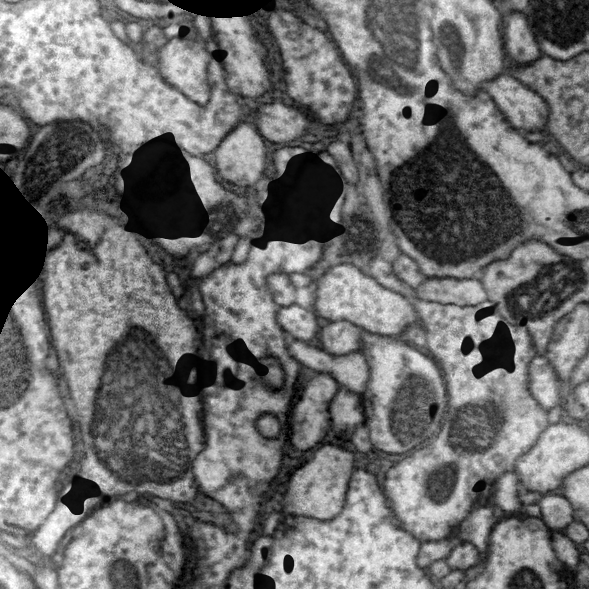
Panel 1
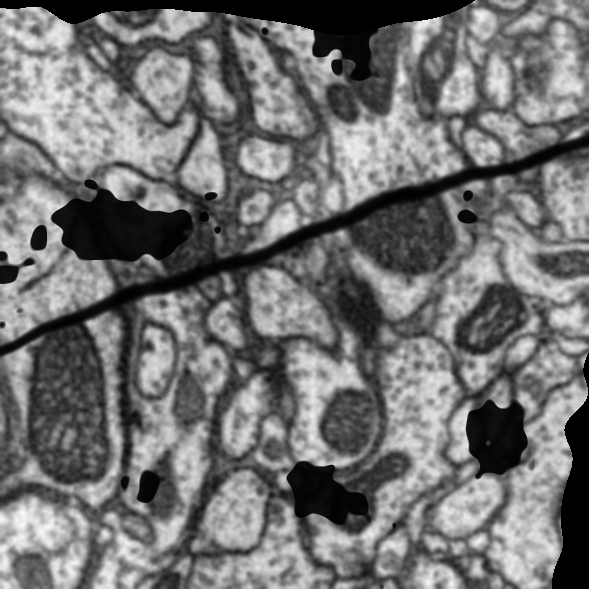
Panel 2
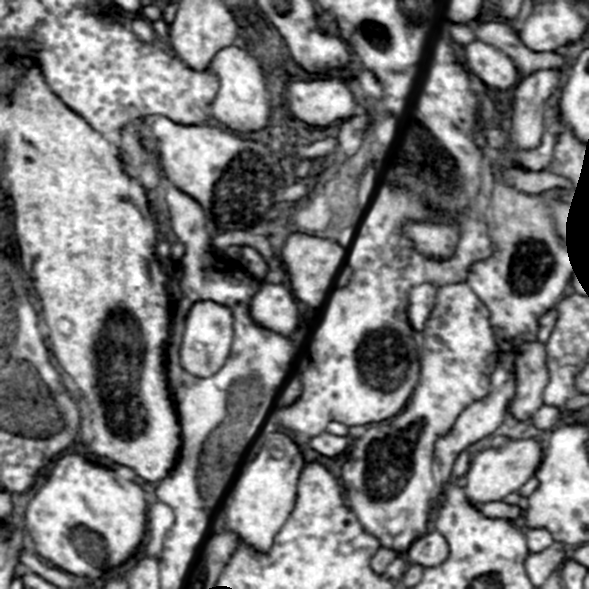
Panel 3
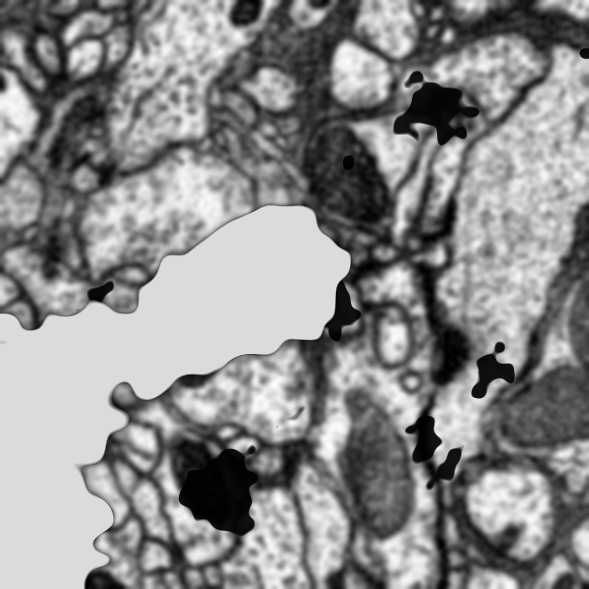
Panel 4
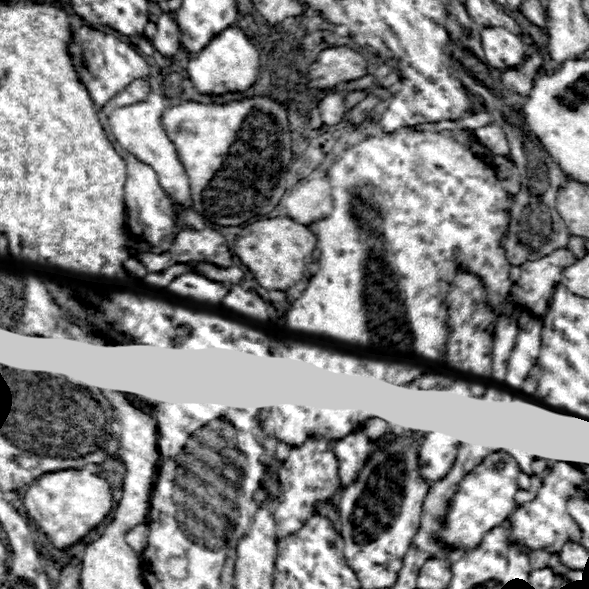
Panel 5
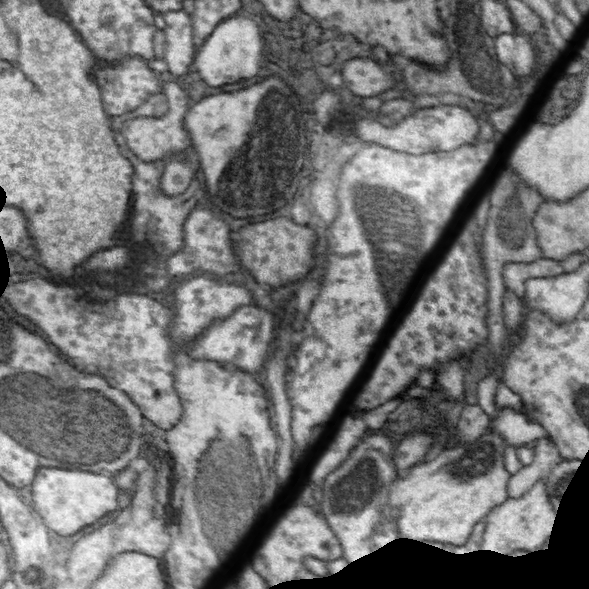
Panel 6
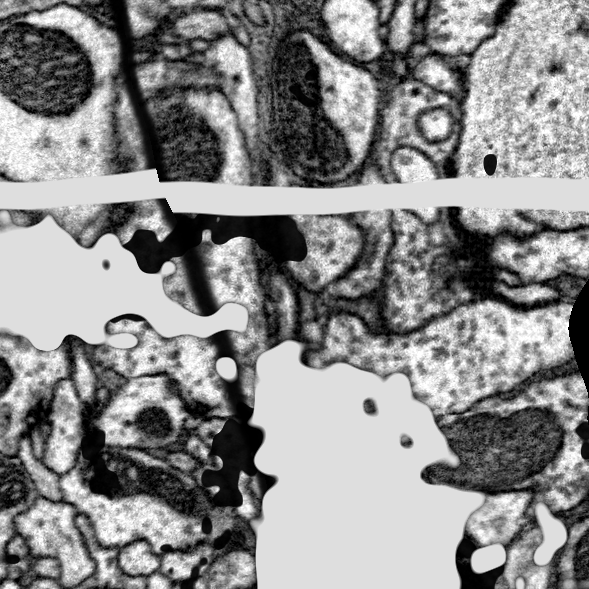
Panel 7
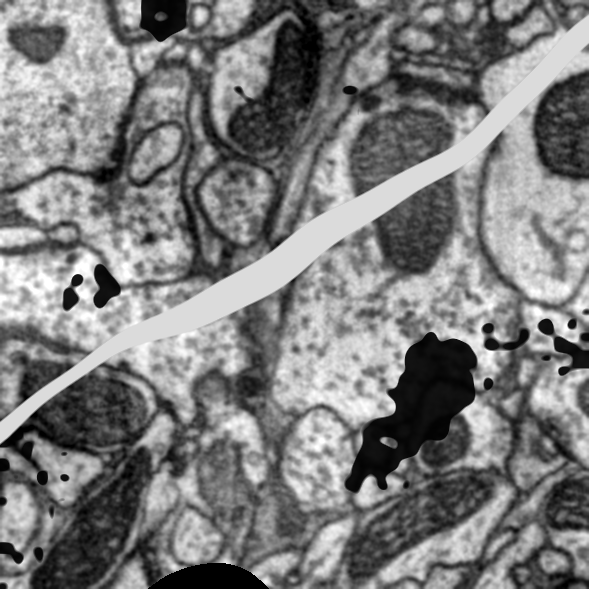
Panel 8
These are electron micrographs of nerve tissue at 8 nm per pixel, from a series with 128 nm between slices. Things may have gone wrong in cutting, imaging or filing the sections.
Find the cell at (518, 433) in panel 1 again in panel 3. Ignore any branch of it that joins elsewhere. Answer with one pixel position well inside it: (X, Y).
(389, 480)

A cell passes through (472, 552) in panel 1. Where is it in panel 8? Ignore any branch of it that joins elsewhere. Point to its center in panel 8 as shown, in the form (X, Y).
(442, 582)

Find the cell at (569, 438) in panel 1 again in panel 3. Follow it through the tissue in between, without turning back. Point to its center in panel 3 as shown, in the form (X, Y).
(496, 472)

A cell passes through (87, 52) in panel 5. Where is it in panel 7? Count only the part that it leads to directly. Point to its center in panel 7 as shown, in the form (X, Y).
(430, 70)

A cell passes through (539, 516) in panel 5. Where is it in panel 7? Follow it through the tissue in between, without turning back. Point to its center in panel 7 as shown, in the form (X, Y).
(48, 530)

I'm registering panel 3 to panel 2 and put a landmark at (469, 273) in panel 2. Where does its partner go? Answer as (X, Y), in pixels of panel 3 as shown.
(501, 228)

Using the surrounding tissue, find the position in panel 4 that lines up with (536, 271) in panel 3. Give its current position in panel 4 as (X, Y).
(42, 275)

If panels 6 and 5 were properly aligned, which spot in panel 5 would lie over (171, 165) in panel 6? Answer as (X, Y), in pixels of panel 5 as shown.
(161, 167)

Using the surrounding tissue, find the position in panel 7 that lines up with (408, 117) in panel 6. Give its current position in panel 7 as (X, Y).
(177, 71)

